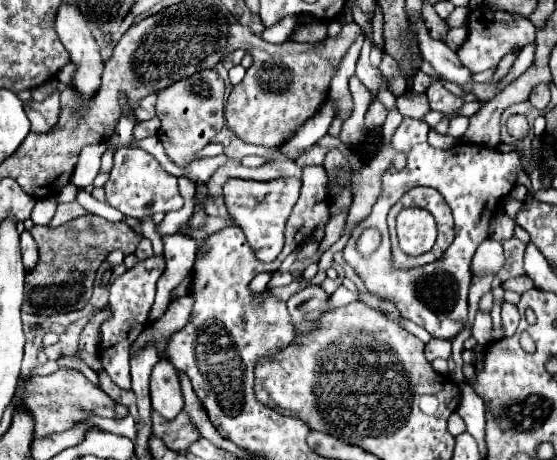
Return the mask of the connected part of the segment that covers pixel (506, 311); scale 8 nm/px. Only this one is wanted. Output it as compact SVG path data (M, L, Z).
M503 302L501 304L501 316L503 316L503 324L505 324L505 336L511 336L517 330L519 316L521 316L517 306L509 304L509 302Z

